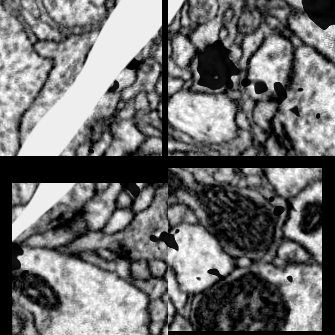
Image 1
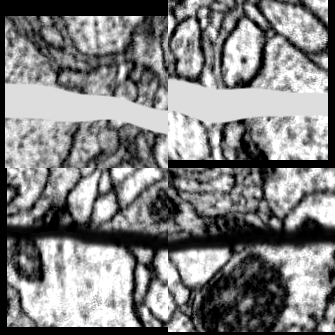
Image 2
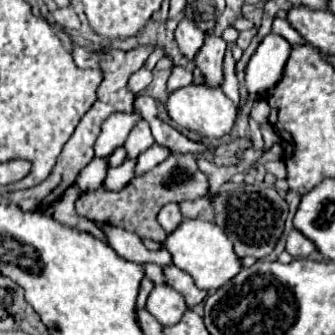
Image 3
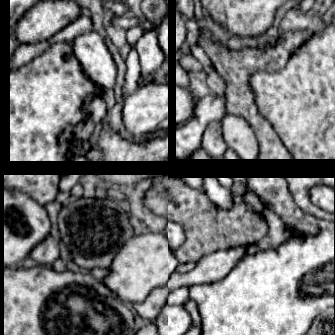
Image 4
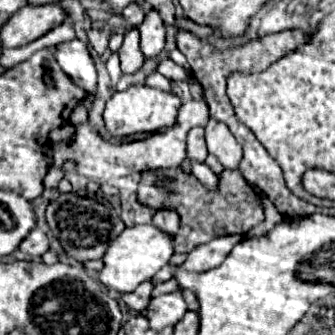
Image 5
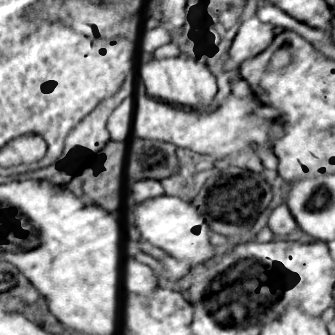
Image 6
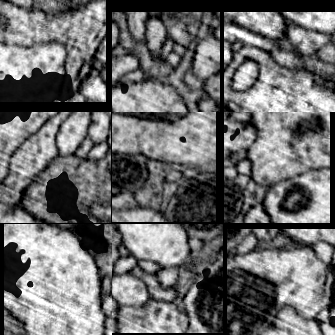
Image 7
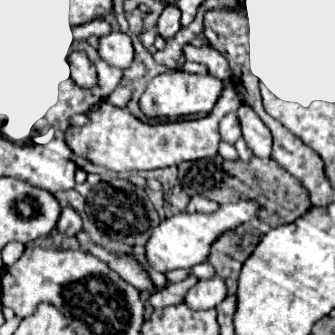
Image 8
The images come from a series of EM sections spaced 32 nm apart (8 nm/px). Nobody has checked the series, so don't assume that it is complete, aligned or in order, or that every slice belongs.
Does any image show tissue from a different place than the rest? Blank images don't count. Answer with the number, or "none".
none

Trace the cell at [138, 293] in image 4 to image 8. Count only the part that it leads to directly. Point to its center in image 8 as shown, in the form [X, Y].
[184, 241]

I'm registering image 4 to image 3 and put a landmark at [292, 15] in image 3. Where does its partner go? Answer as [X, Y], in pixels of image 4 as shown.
[71, 10]

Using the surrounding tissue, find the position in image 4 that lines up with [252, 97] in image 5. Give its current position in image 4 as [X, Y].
[269, 91]

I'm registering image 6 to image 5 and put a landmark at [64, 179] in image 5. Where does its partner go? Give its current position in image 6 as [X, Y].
[254, 157]

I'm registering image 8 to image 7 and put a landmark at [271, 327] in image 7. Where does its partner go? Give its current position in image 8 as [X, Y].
[65, 327]

